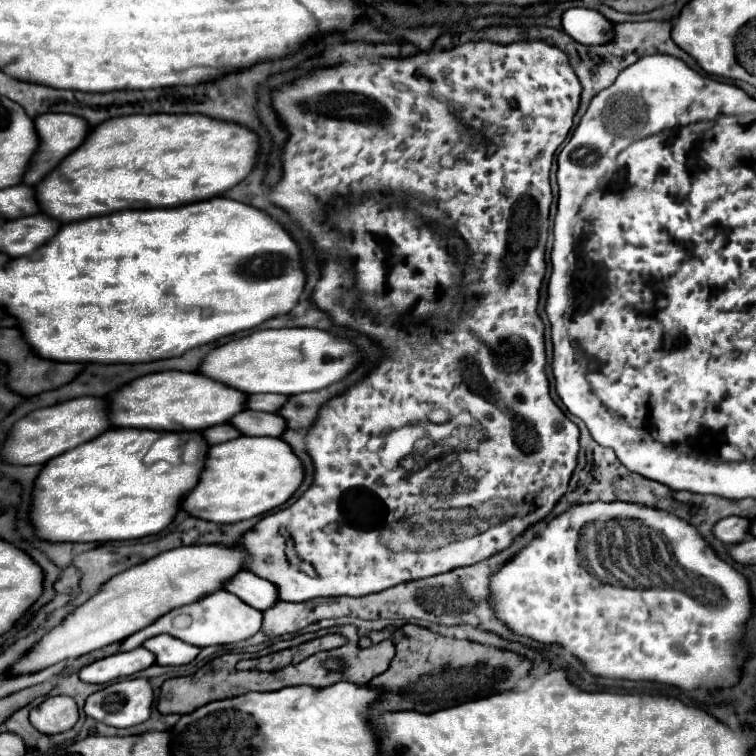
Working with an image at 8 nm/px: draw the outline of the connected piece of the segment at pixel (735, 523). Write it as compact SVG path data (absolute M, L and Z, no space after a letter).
M722 518L714 526L714 534L726 544L738 544L750 536L750 518Z

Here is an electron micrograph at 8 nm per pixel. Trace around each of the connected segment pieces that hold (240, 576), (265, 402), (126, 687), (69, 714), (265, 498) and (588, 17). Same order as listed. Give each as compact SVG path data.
M248 570L238 572L232 580L224 584L224 588L260 612L268 610L270 606L274 606L274 602L278 602L278 588L270 580L260 578Z
M254 394L248 400L248 408L250 410L264 410L264 412L278 412L278 406L282 406L282 402L286 402L286 398L278 396L278 394Z
M124 678L88 696L86 716L114 728L136 726L150 716L154 692L144 678Z
M70 696L46 698L40 706L32 708L30 722L42 734L60 734L70 730L78 720L76 702Z
M240 436L210 448L206 468L200 474L196 488L184 498L182 508L202 520L232 524L266 514L284 502L302 486L304 464L282 442L282 438Z
M570 8L562 16L562 30L584 46L596 46L610 42L610 30L614 30L614 24L596 10Z

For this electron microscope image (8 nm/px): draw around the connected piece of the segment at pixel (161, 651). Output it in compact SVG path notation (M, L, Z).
M158 634L158 636L150 638L150 640L146 640L142 646L148 648L150 652L154 652L156 664L160 664L160 666L188 664L200 652L198 646L186 644L186 642L182 642L182 640L174 638L174 636L168 636L168 634Z

